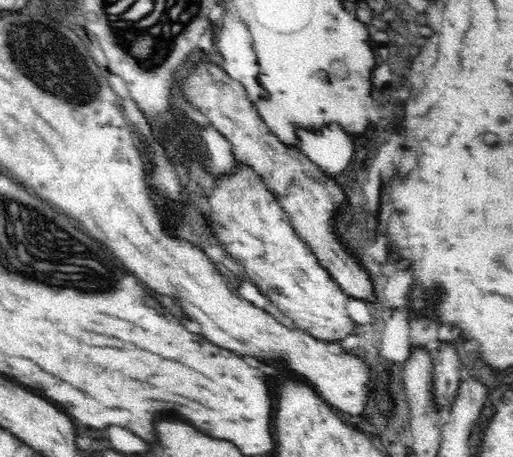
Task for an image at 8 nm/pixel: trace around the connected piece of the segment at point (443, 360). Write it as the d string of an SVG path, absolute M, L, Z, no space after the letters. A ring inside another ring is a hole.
M439 344L432 357L432 393L434 404L439 410L447 408L457 394L460 383L461 362L451 346Z

